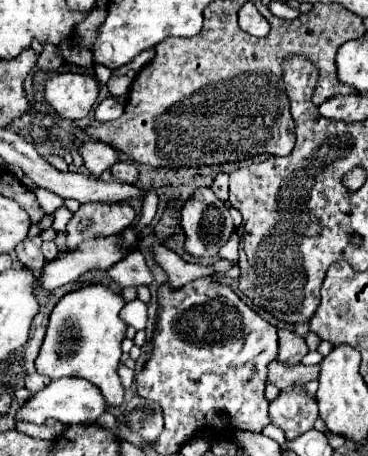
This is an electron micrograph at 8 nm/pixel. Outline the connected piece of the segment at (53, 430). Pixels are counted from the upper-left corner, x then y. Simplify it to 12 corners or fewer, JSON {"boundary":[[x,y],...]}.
{"boundary":[[18,423],[16,429],[36,437],[55,439],[66,426],[54,425]]}

